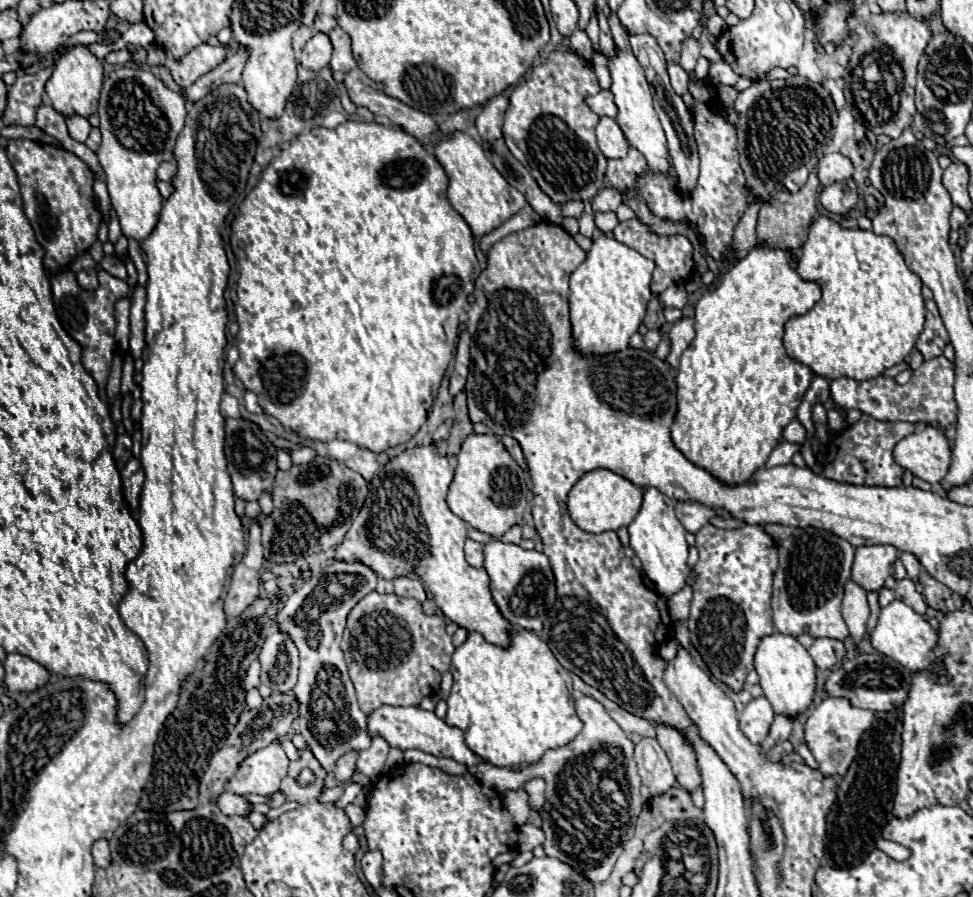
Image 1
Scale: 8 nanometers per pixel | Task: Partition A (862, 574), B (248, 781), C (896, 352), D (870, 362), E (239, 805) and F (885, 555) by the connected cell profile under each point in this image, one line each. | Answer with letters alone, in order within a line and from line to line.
A F
B
C D
E

